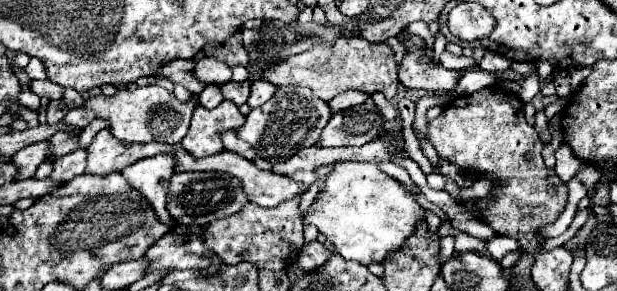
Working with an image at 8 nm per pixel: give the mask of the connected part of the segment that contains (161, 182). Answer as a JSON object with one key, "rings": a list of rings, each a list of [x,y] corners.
{"rings":[[[156,155],[128,165],[126,169],[122,169],[122,175],[152,205],[158,221],[170,225],[172,231],[176,231],[178,225],[166,211],[166,187],[168,179],[174,173],[172,167],[174,167],[172,155]]]}

